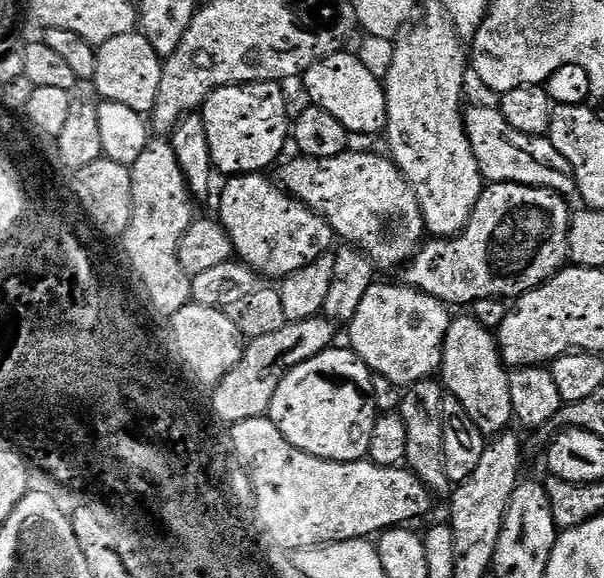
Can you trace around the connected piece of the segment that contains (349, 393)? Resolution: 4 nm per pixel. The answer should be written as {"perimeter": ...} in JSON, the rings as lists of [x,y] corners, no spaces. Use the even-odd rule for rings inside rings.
{"perimeter":[[[339,349],[321,352],[290,370],[277,384],[277,392],[273,392],[269,416],[293,448],[330,462],[361,462],[367,458],[369,436],[373,436],[377,417],[367,395],[373,375],[354,350]]]}

